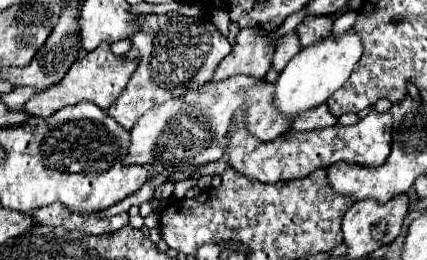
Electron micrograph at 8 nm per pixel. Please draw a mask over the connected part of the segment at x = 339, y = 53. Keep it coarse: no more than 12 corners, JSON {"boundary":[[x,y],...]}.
{"boundary":[[350,28],[302,48],[276,80],[290,118],[324,104],[362,58]]}

